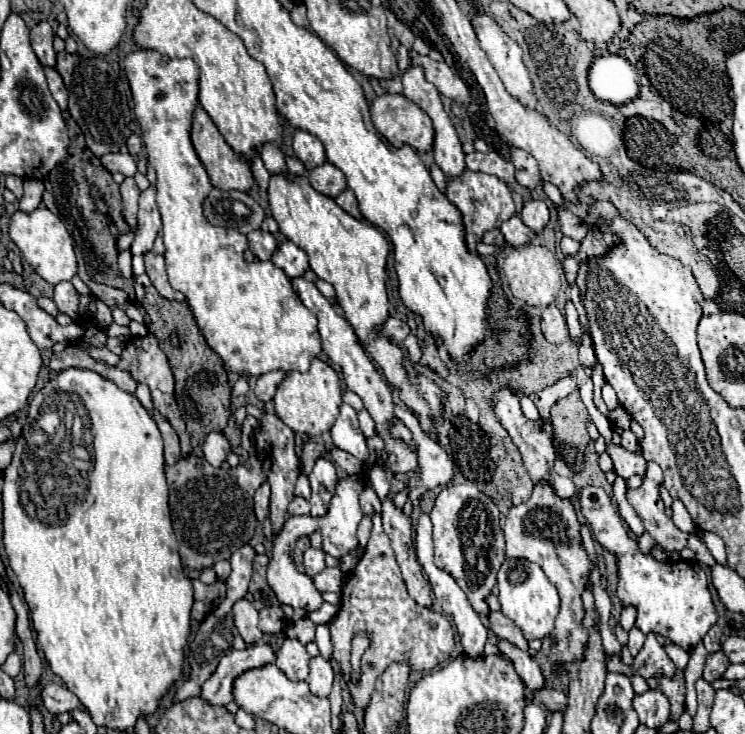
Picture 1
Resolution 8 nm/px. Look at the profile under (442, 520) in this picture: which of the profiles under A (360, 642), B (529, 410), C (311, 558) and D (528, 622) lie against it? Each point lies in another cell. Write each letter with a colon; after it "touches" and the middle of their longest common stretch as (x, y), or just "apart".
A: apart
B: apart
C: apart
D: touches (498, 569)

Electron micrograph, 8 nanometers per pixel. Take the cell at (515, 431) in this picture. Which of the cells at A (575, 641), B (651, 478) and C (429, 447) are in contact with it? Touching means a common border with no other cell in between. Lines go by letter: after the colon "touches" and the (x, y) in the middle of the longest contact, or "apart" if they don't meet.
A: touches (544, 482)
B: apart
C: apart

